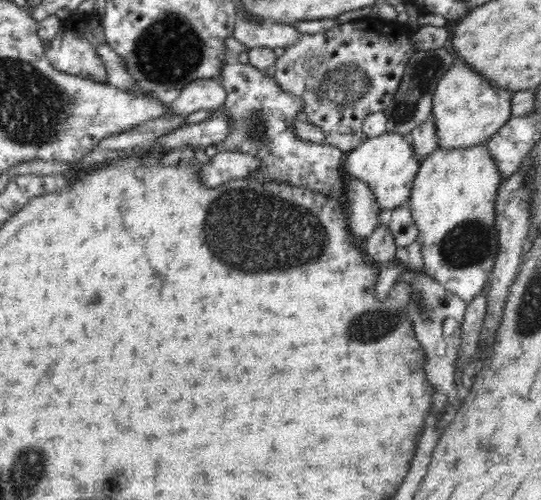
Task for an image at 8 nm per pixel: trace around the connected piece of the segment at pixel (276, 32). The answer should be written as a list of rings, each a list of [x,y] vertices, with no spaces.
[[[238,21],[233,31],[233,37],[242,43],[246,49],[256,46],[270,48],[286,48],[300,40],[300,28],[283,23],[262,22],[254,24],[252,21]]]

